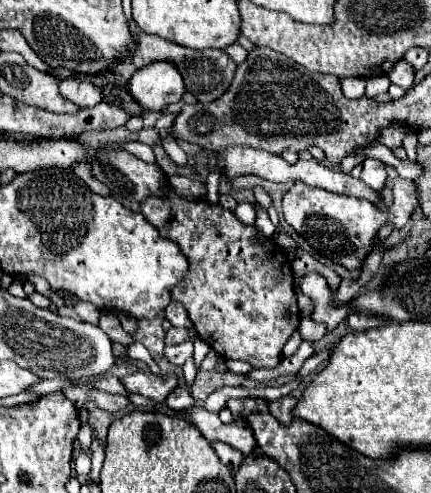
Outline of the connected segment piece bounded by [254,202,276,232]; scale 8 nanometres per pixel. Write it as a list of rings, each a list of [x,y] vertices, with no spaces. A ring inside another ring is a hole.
[[[254,202],[254,210],[256,210],[256,228],[260,232],[270,232],[270,230],[276,230],[276,226],[270,222],[268,218],[268,212],[264,208],[260,208],[256,202]]]

